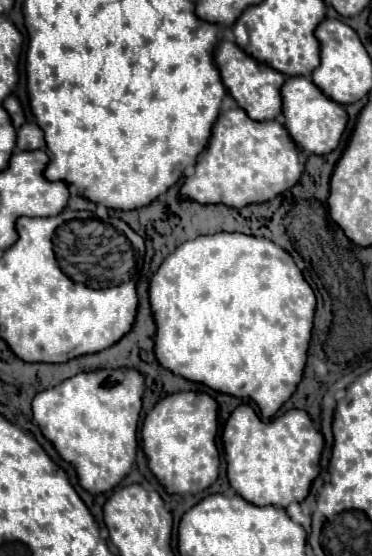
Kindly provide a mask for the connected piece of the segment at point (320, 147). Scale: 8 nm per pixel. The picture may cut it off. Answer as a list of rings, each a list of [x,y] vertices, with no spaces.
[[[287,77],[287,81],[281,87],[281,99],[283,99],[283,115],[285,115],[285,129],[289,131],[291,139],[303,153],[313,155],[327,155],[331,153],[343,135],[347,113],[345,109],[327,99],[311,79],[307,77]]]

